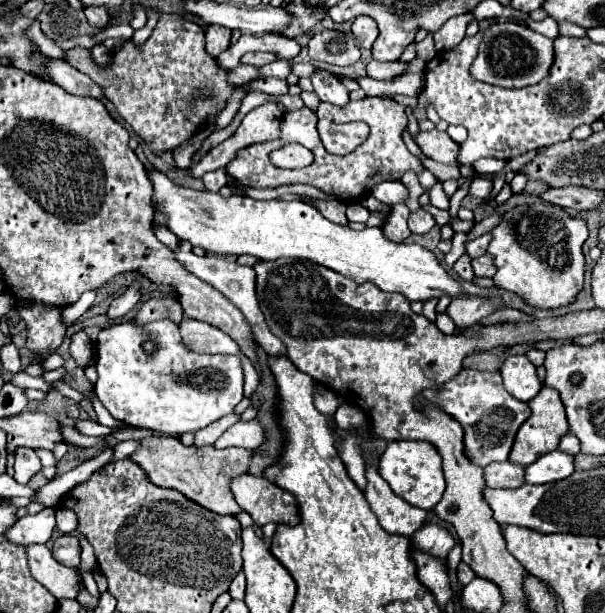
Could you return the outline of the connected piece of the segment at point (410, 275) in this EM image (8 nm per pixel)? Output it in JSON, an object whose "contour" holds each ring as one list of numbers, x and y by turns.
{"contour":[[148,170,150,182,154,186,152,196,152,208,156,214,162,214,166,218,168,228,180,238,192,242,192,246,200,246,208,252,216,254,250,254,260,260,276,260,276,258,294,258,294,260,310,260,316,264,322,264,338,274,344,274,348,278,354,278,356,282,374,282,380,290,386,292,400,292,408,300,420,300,426,302,430,296,440,298,442,294,450,294,452,298,466,294,454,278,446,274,446,270,438,264,436,256,422,248,420,244,406,244,406,242,392,242,384,236,380,228,364,228,364,230,352,230,350,226,342,226,336,222,326,220,314,206,308,206,304,202,284,202,284,200,254,200,250,196,238,196,232,194,228,198,222,198,220,194,208,192,208,190,192,190,186,186,180,186,172,182,164,172,160,170]]}

